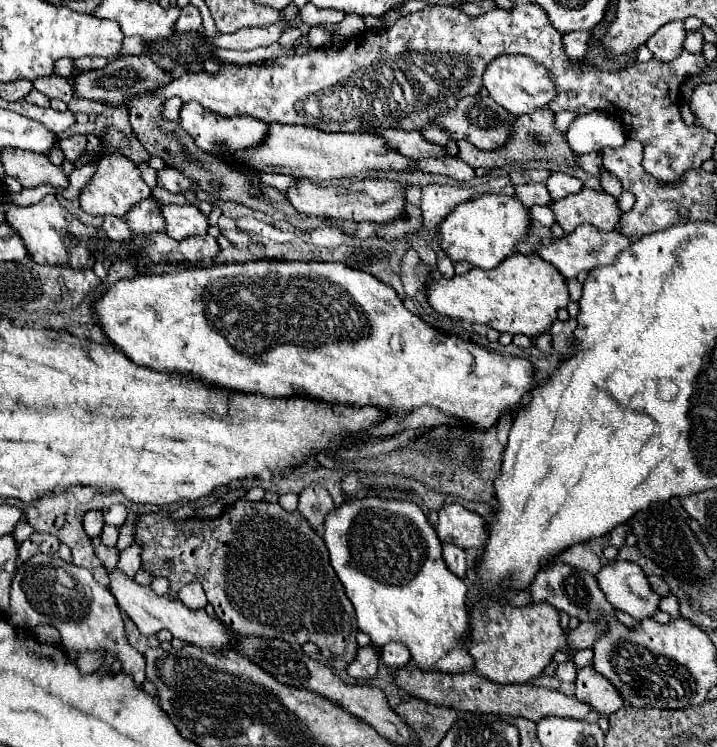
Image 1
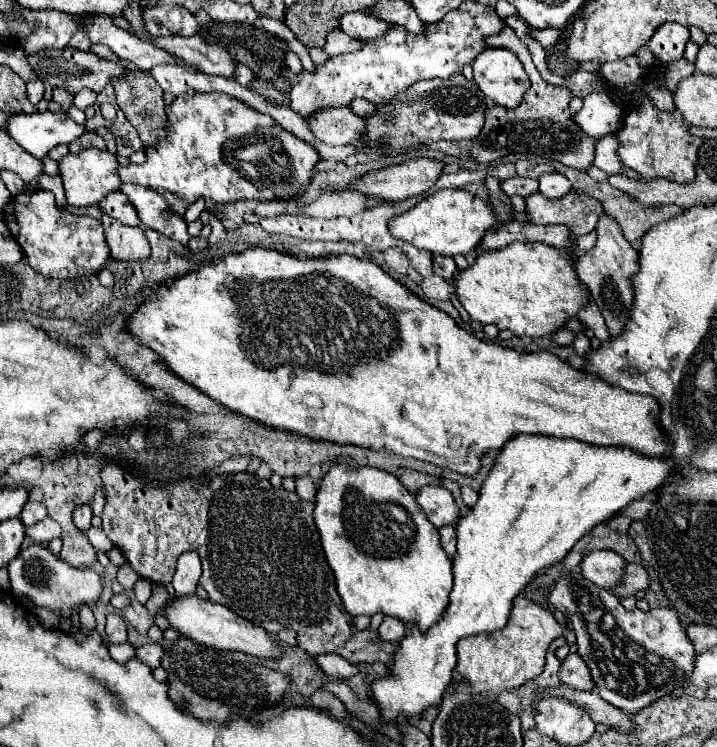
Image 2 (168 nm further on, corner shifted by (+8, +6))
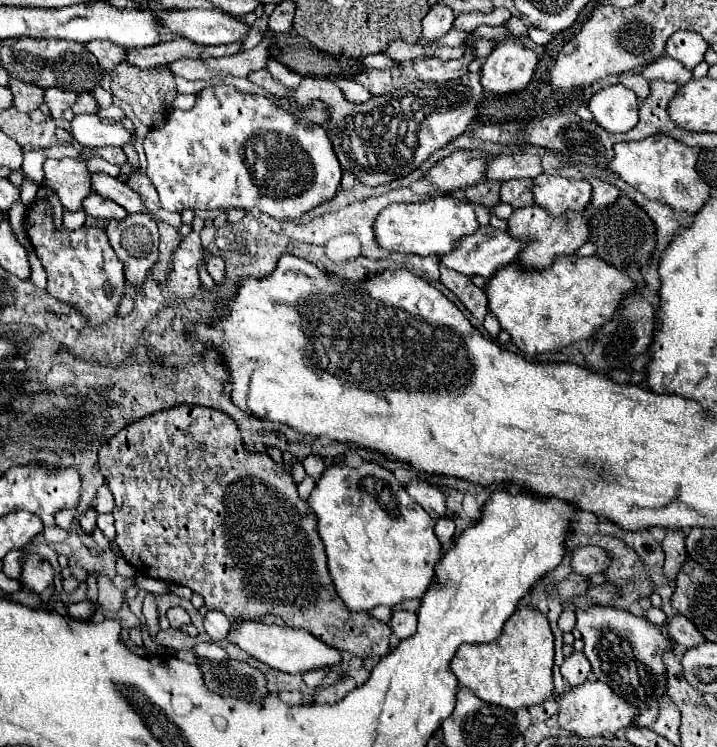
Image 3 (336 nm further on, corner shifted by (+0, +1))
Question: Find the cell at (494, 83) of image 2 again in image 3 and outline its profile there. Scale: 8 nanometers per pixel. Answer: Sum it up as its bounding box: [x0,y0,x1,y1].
[482,38,538,94]

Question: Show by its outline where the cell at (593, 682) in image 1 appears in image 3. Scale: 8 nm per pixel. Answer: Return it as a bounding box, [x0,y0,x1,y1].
[560,652,592,686]

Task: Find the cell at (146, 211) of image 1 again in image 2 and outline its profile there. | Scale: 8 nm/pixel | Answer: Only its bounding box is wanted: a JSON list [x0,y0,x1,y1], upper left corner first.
[100,191,140,227]

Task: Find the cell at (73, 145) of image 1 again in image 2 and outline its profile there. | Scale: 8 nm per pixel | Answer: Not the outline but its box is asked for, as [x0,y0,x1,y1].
[68,131,106,153]

